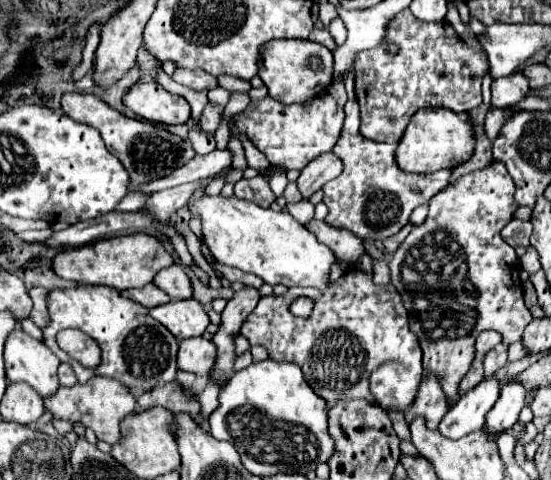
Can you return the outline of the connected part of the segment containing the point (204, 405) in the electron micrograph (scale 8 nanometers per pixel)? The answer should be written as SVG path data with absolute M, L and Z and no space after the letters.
M207 380L207 386L201 392L201 400L199 400L201 402L201 416L205 416L205 418L209 418L213 408L217 408L217 396L219 396L219 390L221 390L217 386L219 386L217 380Z

